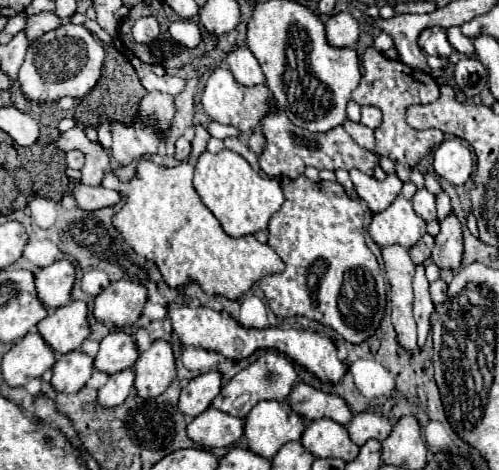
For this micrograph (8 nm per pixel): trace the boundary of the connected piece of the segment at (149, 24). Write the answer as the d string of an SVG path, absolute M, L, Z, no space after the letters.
M142 17L136 20L132 27L132 37L135 43L147 45L159 37L160 27L157 20L152 17Z

